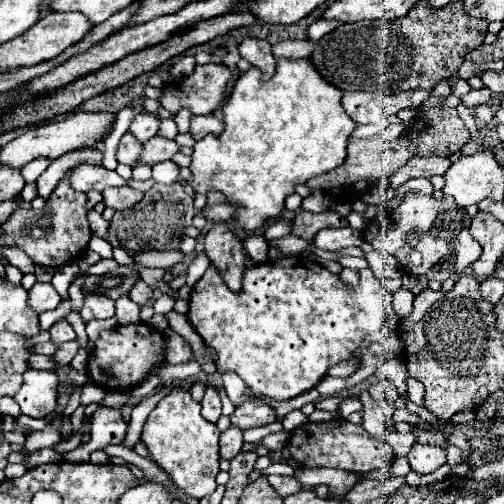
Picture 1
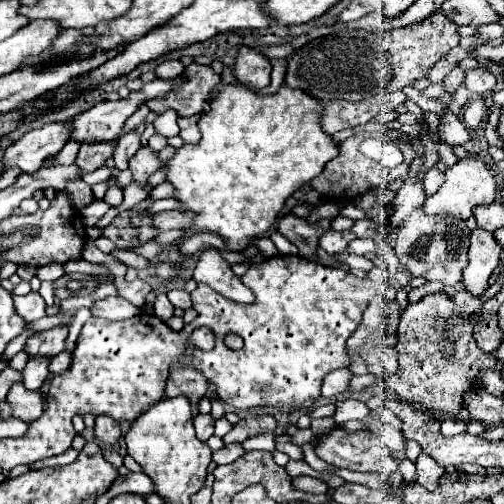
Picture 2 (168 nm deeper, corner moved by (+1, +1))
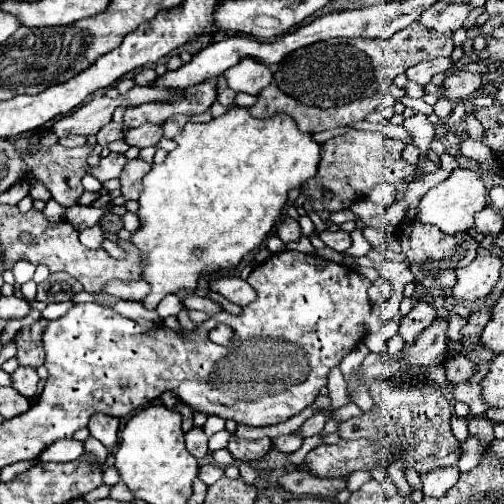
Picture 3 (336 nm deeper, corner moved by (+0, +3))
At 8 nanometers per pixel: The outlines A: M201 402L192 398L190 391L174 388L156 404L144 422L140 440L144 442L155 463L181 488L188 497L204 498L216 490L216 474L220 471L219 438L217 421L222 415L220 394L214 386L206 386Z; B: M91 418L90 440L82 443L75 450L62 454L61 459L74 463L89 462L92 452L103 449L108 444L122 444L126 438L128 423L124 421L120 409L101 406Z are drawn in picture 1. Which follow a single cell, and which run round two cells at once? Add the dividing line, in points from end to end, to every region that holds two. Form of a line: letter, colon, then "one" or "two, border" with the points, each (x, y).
A: two, border (201, 402), (200, 412), (206, 418), (216, 423)
B: one

